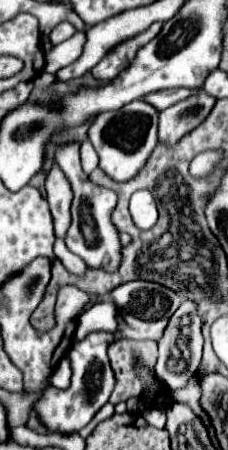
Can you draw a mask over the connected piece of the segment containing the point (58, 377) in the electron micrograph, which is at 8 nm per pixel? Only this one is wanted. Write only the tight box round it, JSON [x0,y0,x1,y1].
[50,357,70,389]

